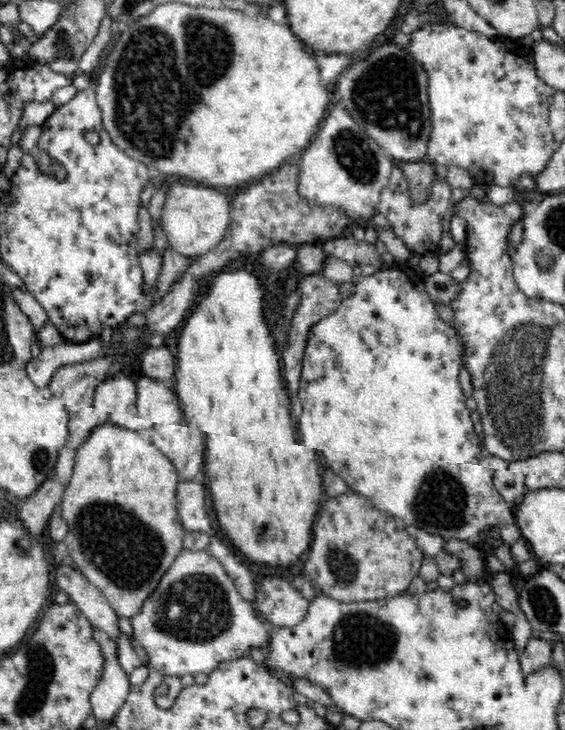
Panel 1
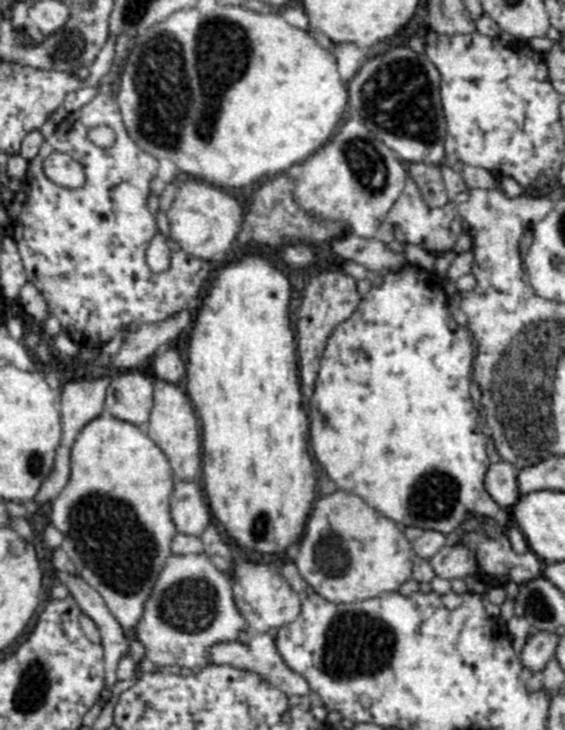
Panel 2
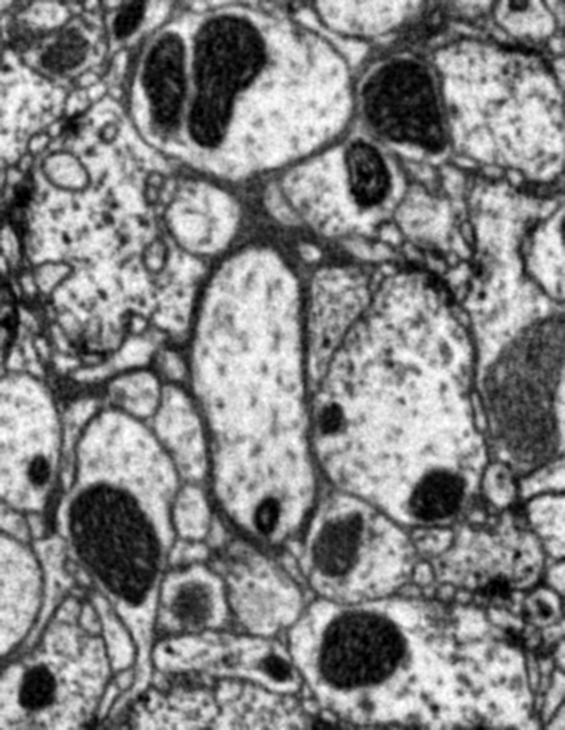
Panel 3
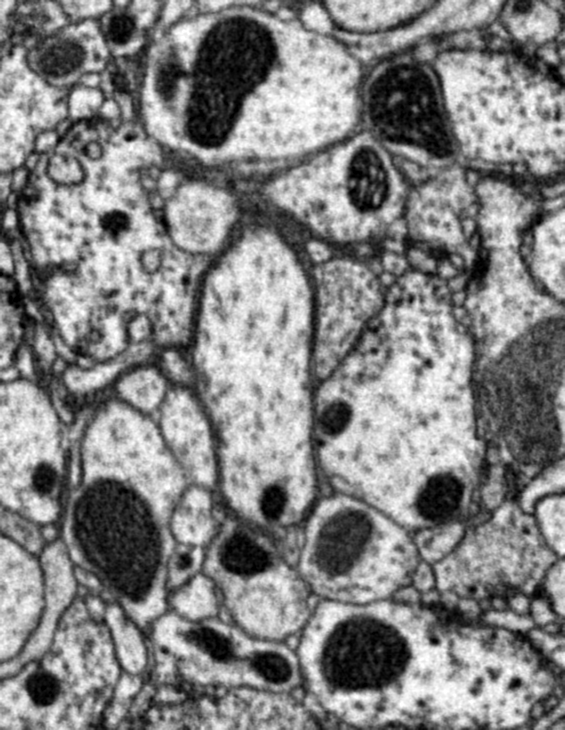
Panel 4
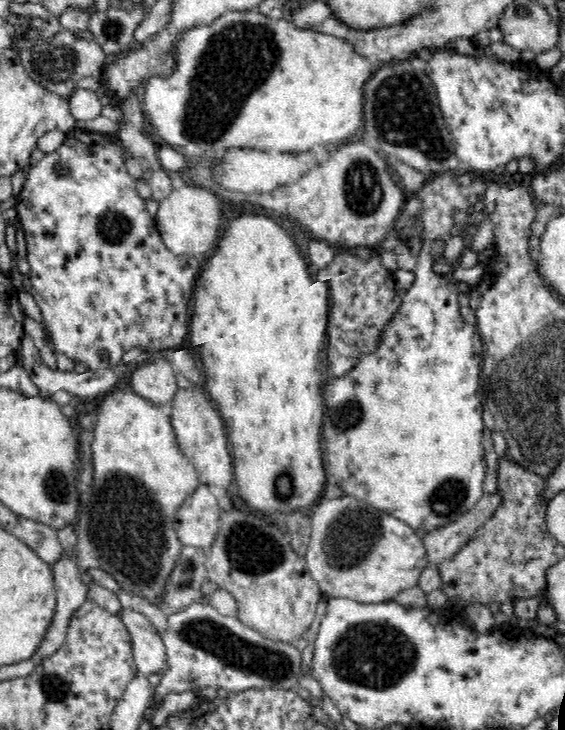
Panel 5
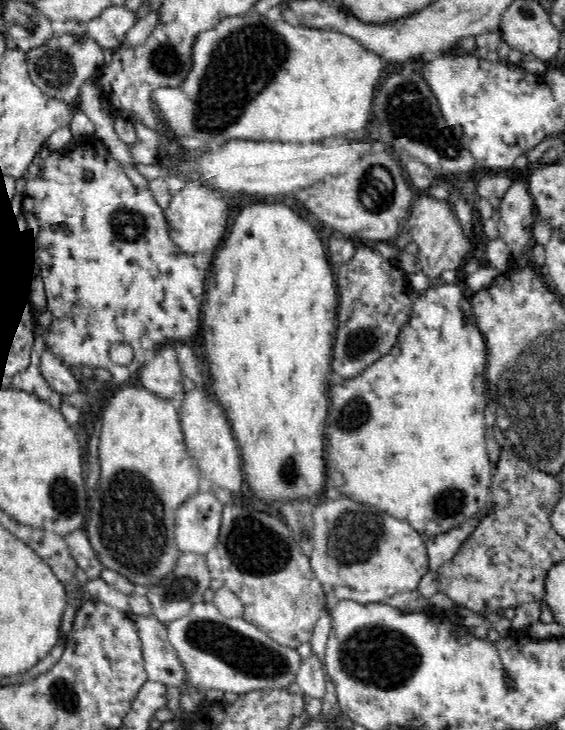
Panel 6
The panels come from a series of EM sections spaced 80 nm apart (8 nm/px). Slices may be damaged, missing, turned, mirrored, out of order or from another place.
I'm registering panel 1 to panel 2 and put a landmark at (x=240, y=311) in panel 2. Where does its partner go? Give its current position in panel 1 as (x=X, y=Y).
(x=231, y=309)

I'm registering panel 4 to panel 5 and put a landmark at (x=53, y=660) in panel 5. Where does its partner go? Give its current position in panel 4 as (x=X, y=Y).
(x=47, y=662)

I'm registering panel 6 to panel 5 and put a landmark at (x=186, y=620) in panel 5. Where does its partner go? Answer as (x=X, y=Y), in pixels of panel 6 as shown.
(x=187, y=620)

